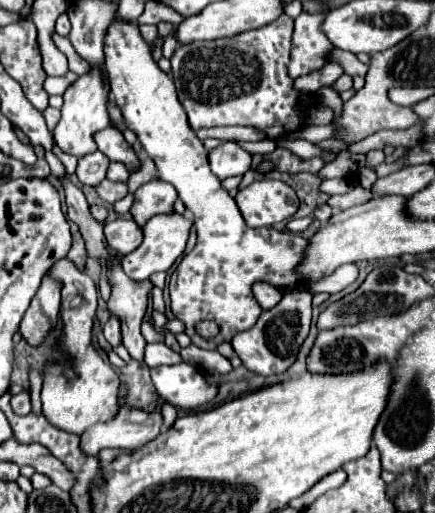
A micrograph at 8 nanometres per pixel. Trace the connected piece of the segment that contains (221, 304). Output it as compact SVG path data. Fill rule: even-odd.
M115 16L103 38L103 52L111 94L123 112L127 128L137 134L139 144L155 162L157 176L175 186L185 208L195 216L197 244L177 266L177 278L169 290L171 312L185 324L185 334L195 346L215 350L219 344L231 342L237 332L255 326L261 314L261 306L251 292L255 282L289 288L303 280L297 274L297 266L305 258L309 240L293 232L249 228L245 224L235 200L211 172L207 162L209 152L195 130L191 130L187 114L177 100L173 80L153 60L151 46L143 40L137 24ZM197 320L215 320L221 326L219 336L215 340L203 340L195 334Z

